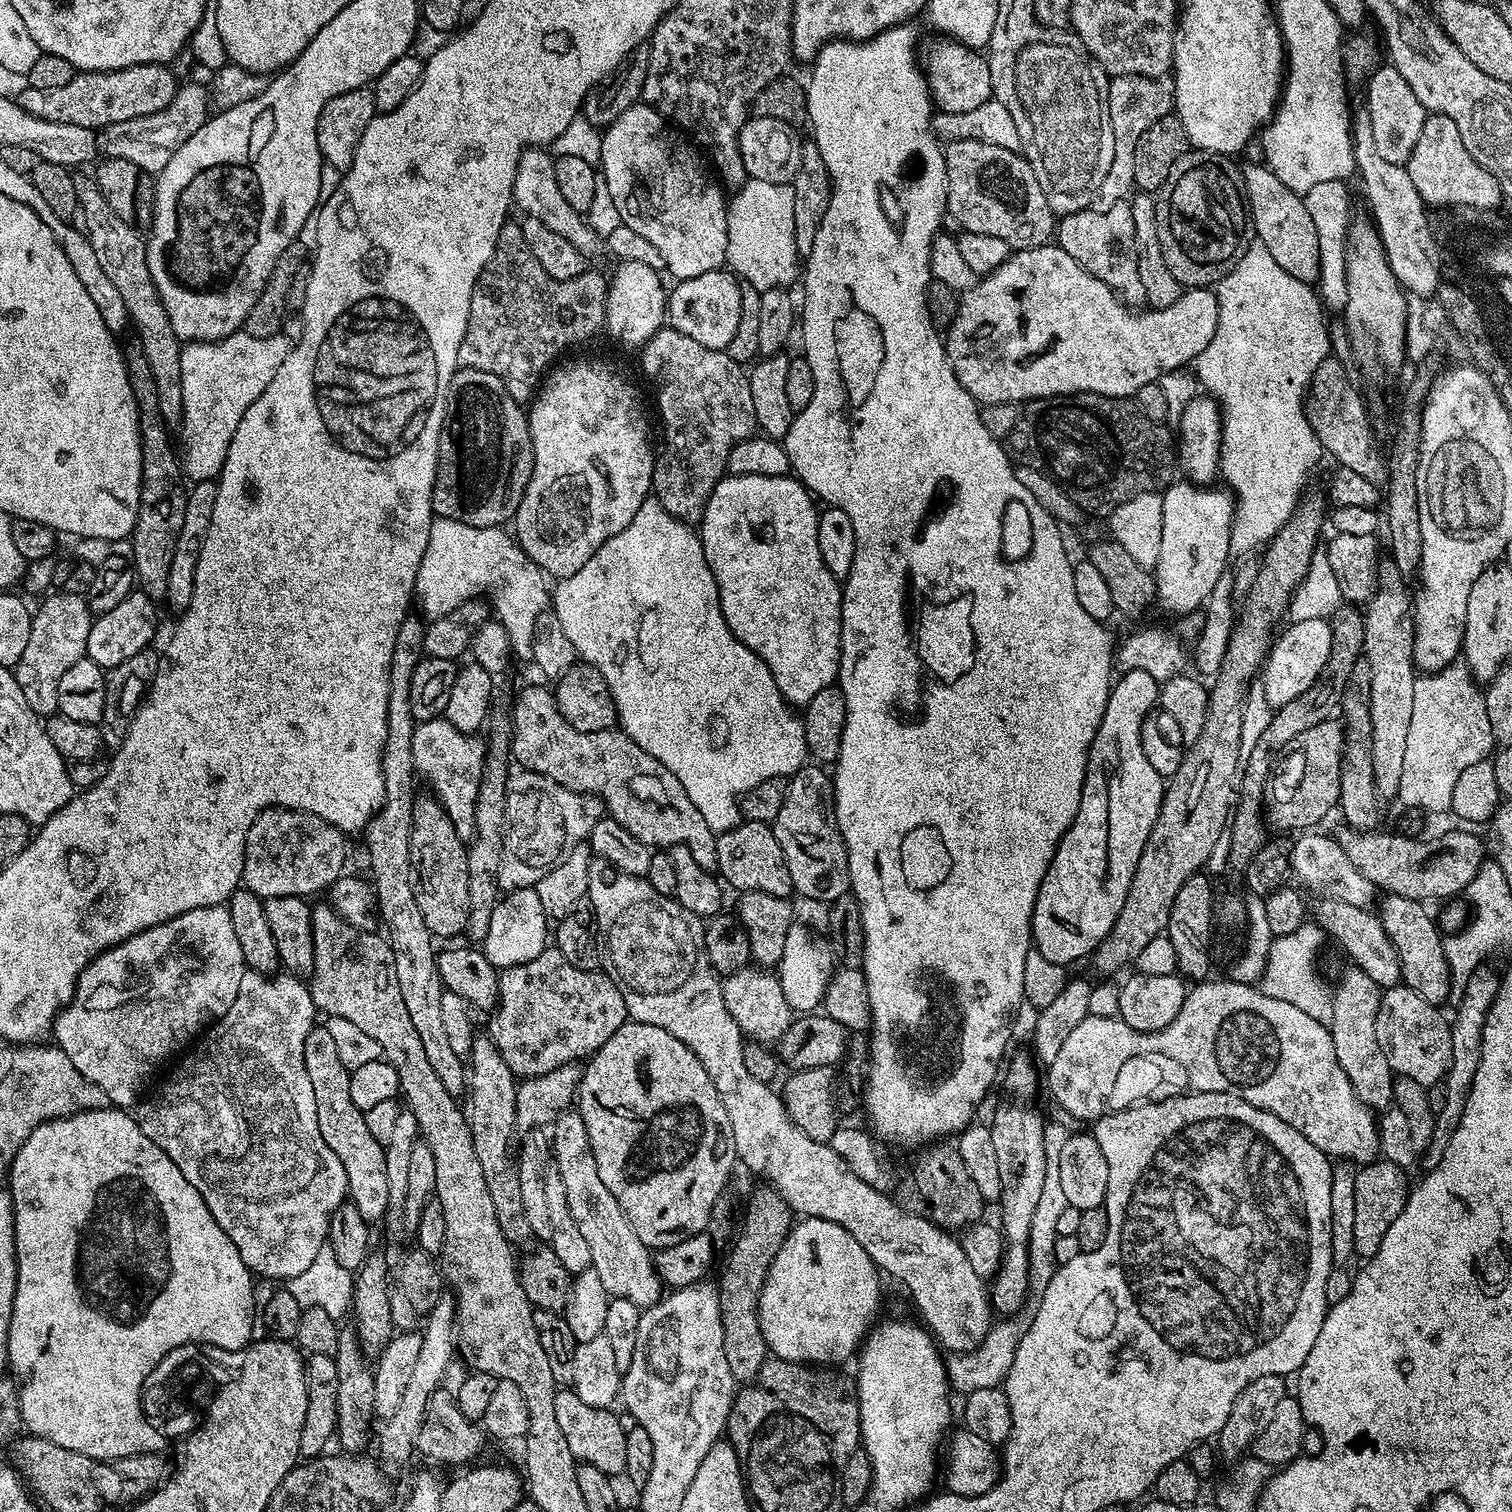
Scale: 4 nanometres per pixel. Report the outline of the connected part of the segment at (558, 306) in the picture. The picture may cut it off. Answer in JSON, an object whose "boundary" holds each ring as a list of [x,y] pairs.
{"boundary":[[[505,222],[498,234],[494,254],[482,270],[470,298],[470,314],[466,322],[466,334],[462,346],[458,346],[460,364],[474,370],[486,370],[498,377],[515,400],[528,402],[533,399],[542,377],[557,359],[563,348],[588,340],[596,331],[604,328],[608,280],[600,272],[585,270],[578,278],[555,280],[542,270],[538,258],[526,246],[520,224]]]}

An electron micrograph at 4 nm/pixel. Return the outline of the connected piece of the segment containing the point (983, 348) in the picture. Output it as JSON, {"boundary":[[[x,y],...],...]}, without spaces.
{"boundary":[[[1055,243],[1040,244],[1036,248],[1021,248],[1013,251],[1002,266],[998,266],[987,276],[977,279],[970,290],[963,293],[960,300],[960,317],[952,324],[948,336],[946,332],[946,346],[951,352],[950,363],[958,382],[981,405],[1010,402],[1020,404],[1042,400],[1049,396],[1070,396],[1074,392],[1093,392],[1099,396],[1118,396],[1121,398],[1135,397],[1136,391],[1147,384],[1154,384],[1160,376],[1168,371],[1179,372],[1185,366],[1191,365],[1206,346],[1210,346],[1210,338],[1214,338],[1214,330],[1218,330],[1218,302],[1215,291],[1208,288],[1189,288],[1181,291],[1178,302],[1169,308],[1147,310],[1148,312],[1131,312],[1129,305],[1121,300],[1098,278],[1094,278],[1066,250],[1062,250]]]}

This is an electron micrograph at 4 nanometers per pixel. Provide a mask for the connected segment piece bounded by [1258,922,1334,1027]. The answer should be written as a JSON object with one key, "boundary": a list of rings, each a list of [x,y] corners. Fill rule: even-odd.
{"boundary":[[[1306,922],[1294,934],[1275,937],[1269,950],[1267,966],[1258,987],[1267,997],[1287,1002],[1305,1011],[1316,1022],[1329,1027],[1334,1019],[1331,991],[1316,974],[1316,960],[1326,933],[1317,923]]]}

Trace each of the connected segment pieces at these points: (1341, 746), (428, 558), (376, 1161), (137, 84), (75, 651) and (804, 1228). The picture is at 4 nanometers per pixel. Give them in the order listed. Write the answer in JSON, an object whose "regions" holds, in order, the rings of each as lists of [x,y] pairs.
{"regions":[[[[1339,719],[1323,720],[1310,730],[1302,730],[1294,742],[1294,748],[1304,755],[1304,773],[1296,784],[1289,800],[1284,800],[1276,808],[1276,820],[1284,828],[1307,829],[1316,826],[1328,811],[1340,802],[1340,769],[1346,763],[1346,737],[1344,725]]],[[[436,516],[416,575],[414,600],[417,605],[420,603],[419,611],[429,621],[442,618],[466,601],[484,594],[488,580],[492,580],[492,532],[482,526],[466,526],[466,522]]],[[[314,1026],[310,1030],[310,1034],[306,1034],[304,1061],[306,1062],[306,1074],[310,1074],[310,1087],[314,1090],[318,1130],[322,1130],[322,1138],[326,1138],[326,1146],[330,1146],[330,1150],[334,1150],[334,1154],[338,1154],[338,1162],[342,1162],[342,1170],[346,1170],[347,1199],[355,1204],[358,1214],[362,1214],[364,1220],[369,1222],[383,1221],[388,1210],[388,1195],[390,1194],[390,1186],[386,1186],[384,1145],[377,1142],[374,1134],[370,1134],[370,1130],[366,1130],[364,1113],[360,1112],[358,1106],[354,1106],[354,1101],[350,1099],[352,1073],[346,1066],[342,1066],[337,1046],[327,1026]]],[[[139,64],[109,72],[80,72],[74,78],[70,78],[70,82],[66,82],[66,86],[57,86],[55,90],[38,90],[24,86],[21,87],[20,93],[15,93],[14,99],[22,106],[22,110],[26,110],[26,114],[34,114],[34,118],[46,118],[46,122],[70,122],[70,126],[103,130],[112,123],[125,122],[142,115],[157,113],[170,105],[177,87],[178,79],[168,66]]],[[[67,590],[51,593],[32,613],[30,642],[22,650],[22,658],[15,666],[16,681],[26,694],[26,702],[41,718],[55,716],[58,712],[58,682],[62,674],[74,666],[74,662],[85,659],[88,651],[88,639],[92,629],[94,614],[88,609],[88,601]]],[[[817,1216],[793,1223],[792,1233],[782,1250],[778,1250],[778,1258],[770,1266],[760,1295],[762,1338],[766,1338],[769,1353],[778,1360],[813,1366],[840,1366],[843,1360],[851,1356],[853,1359],[881,1315],[880,1299],[884,1292],[880,1280],[882,1273],[870,1254],[842,1226]]]]}

